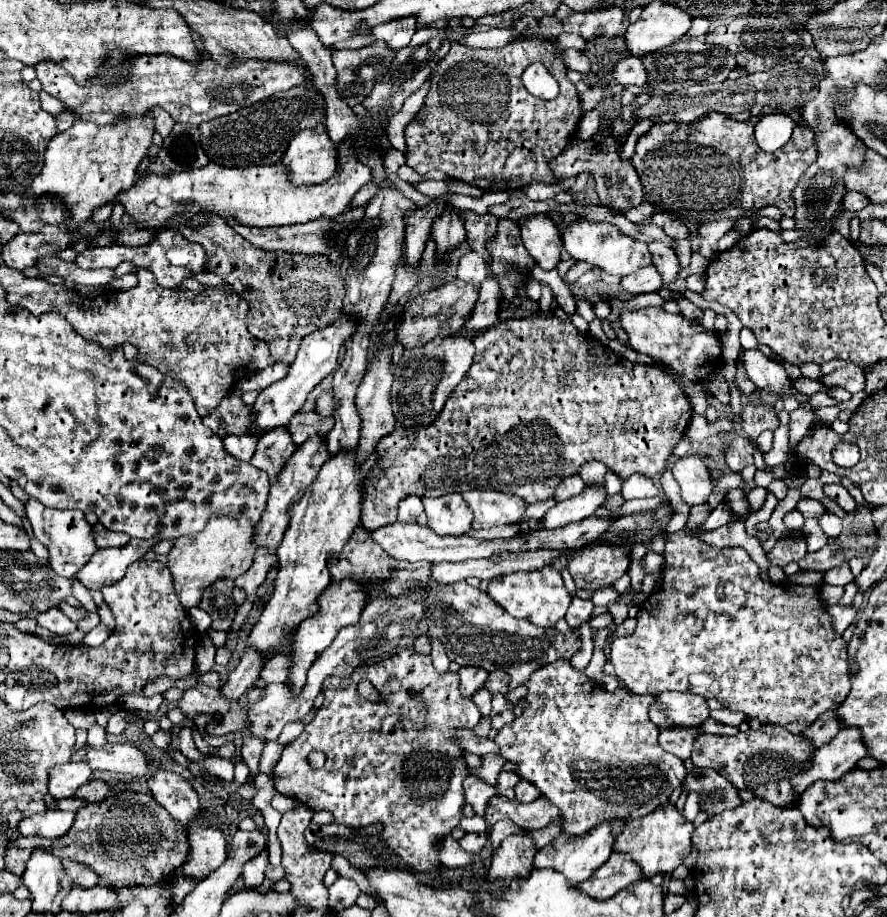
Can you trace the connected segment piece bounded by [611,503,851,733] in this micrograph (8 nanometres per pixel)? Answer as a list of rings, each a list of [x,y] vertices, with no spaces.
[[[709,503],[691,507],[689,519],[685,529],[677,533],[669,533],[665,541],[665,569],[661,573],[661,587],[643,603],[639,615],[637,615],[637,629],[629,637],[617,637],[611,643],[611,663],[615,667],[617,677],[633,691],[639,695],[659,695],[663,691],[687,691],[687,693],[697,693],[703,695],[705,699],[719,699],[727,709],[731,711],[743,711],[747,717],[759,717],[761,723],[779,723],[781,727],[789,729],[791,733],[801,733],[805,727],[809,727],[821,713],[831,709],[833,705],[841,703],[849,689],[849,667],[847,667],[847,643],[837,635],[831,627],[831,617],[827,613],[825,603],[821,601],[819,587],[801,587],[801,585],[775,585],[775,583],[763,583],[759,579],[759,567],[757,563],[749,557],[749,553],[741,547],[713,547],[697,537],[701,533],[699,525],[707,521],[711,513]]]

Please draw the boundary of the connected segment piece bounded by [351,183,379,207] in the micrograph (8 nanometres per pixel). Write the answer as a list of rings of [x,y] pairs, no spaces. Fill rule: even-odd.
[[[365,185],[355,197],[353,197],[353,201],[351,201],[351,207],[361,207],[361,205],[365,205],[373,195],[375,195],[375,189],[379,189],[379,187],[375,187],[375,185]]]

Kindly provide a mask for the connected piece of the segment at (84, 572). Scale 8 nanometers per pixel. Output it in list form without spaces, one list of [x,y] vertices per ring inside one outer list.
[[[131,539],[125,547],[111,547],[111,549],[99,549],[89,563],[75,575],[75,579],[85,585],[89,591],[101,591],[103,585],[113,585],[125,575],[125,569],[143,559],[145,553],[155,545],[157,541],[143,541],[143,539]]]

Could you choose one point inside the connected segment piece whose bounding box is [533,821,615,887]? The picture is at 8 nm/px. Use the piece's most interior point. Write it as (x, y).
(577, 857)

